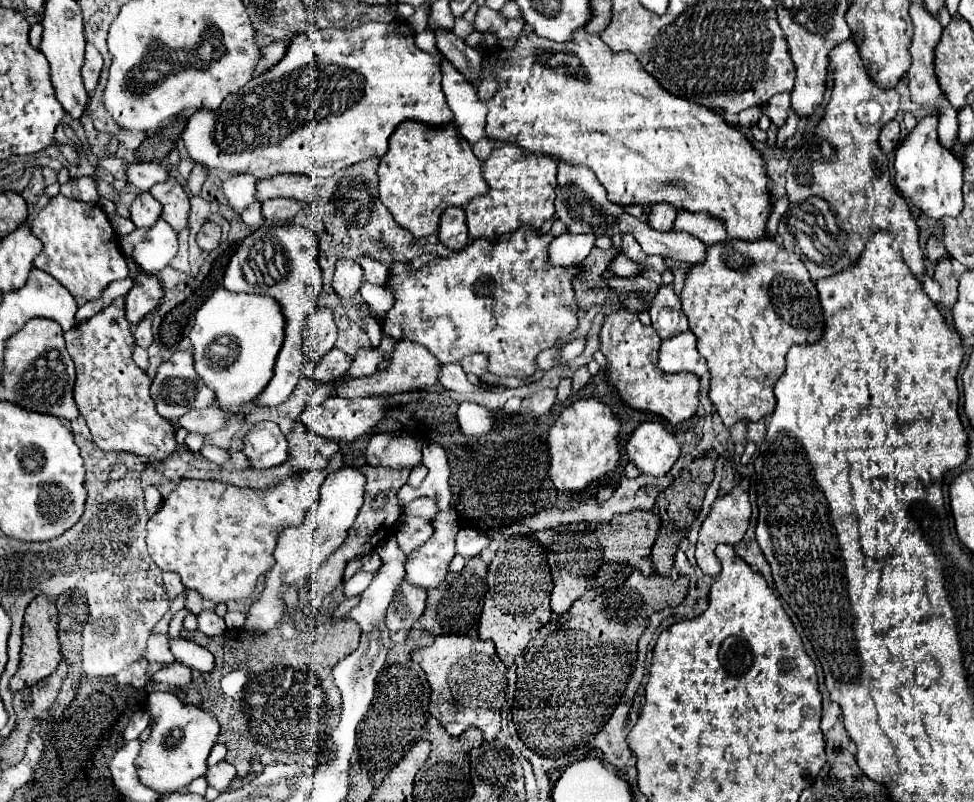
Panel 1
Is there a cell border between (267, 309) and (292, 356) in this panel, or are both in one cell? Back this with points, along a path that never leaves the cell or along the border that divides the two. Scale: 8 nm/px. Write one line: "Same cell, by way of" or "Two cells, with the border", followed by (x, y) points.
Two cells, with the border (233, 291), (236, 293), (270, 295), (282, 306), (286, 322), (285, 339), (276, 359), (273, 377), (266, 386)

